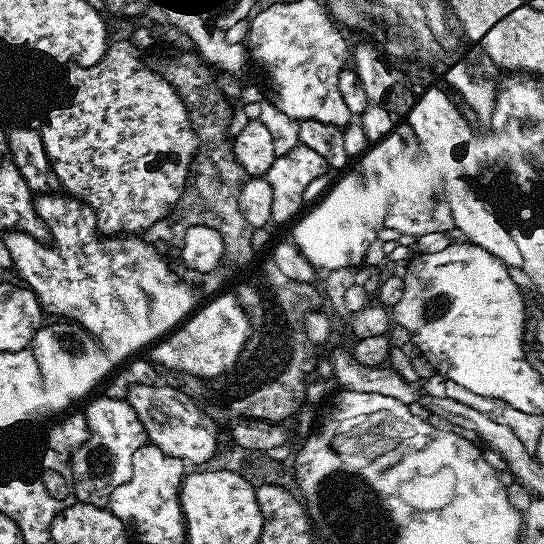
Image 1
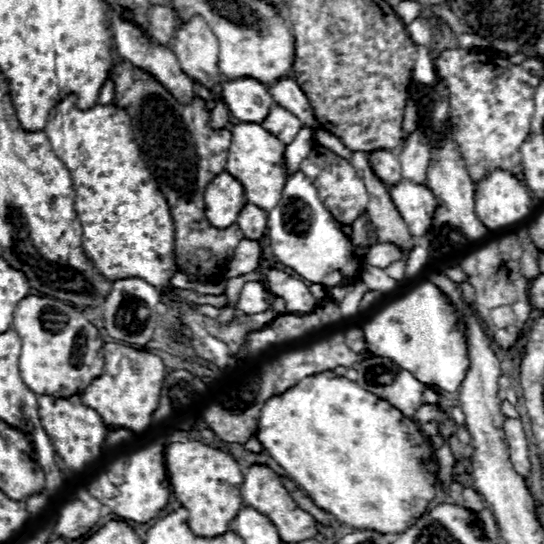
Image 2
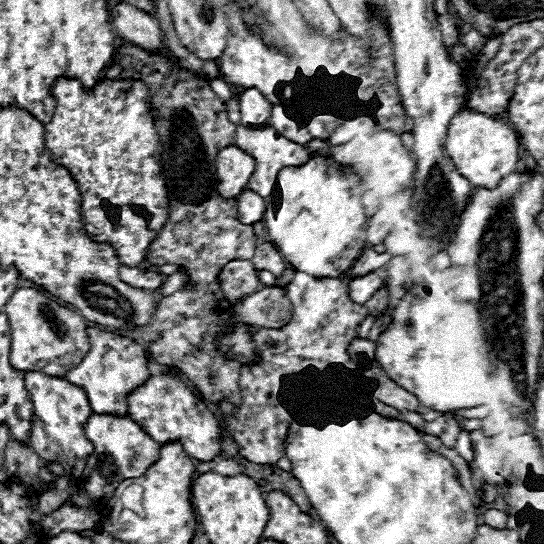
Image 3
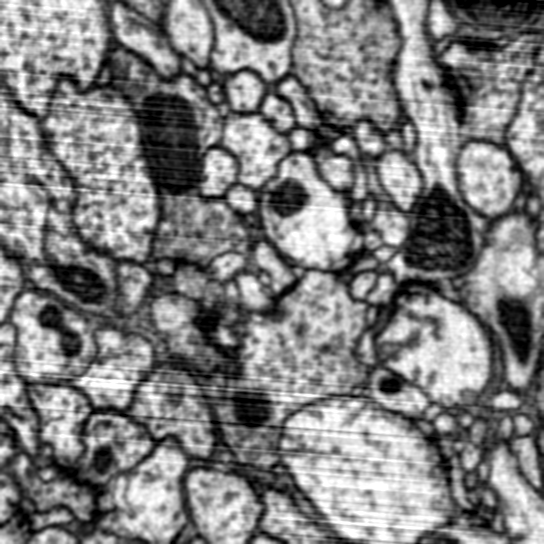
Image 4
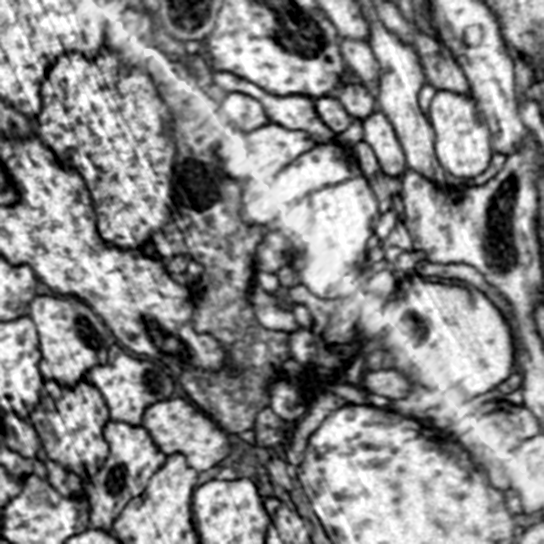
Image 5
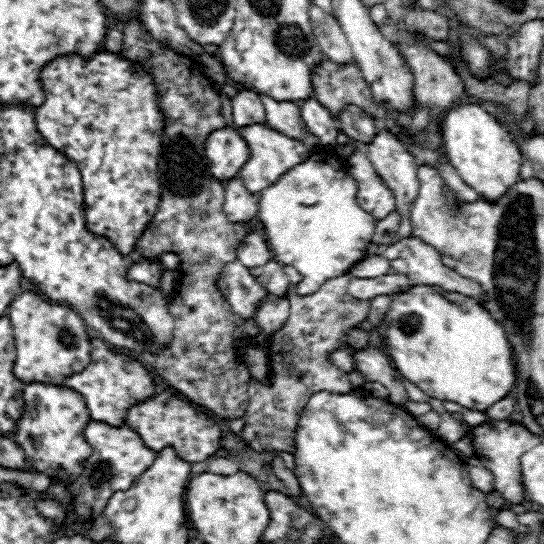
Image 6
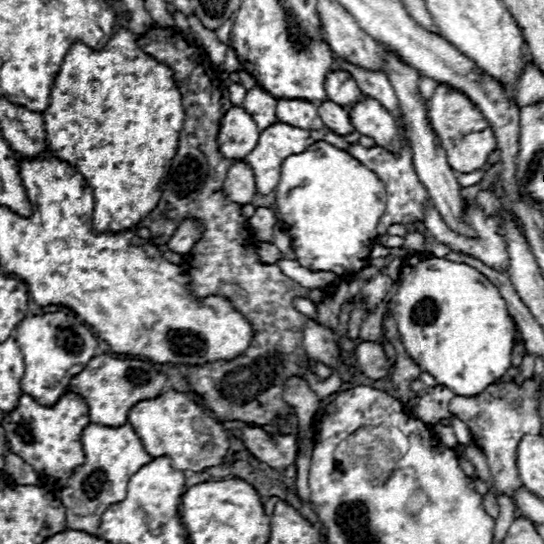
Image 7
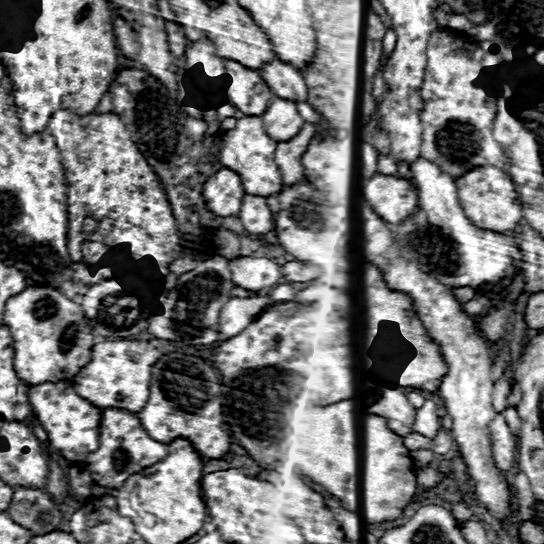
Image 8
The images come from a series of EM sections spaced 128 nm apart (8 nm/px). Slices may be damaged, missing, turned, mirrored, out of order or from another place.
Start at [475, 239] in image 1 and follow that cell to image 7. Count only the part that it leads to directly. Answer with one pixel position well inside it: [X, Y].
[429, 161]

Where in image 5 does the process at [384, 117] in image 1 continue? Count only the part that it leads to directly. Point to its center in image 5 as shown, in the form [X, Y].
[378, 131]

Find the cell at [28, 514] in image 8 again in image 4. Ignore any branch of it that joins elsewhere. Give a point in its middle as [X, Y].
[82, 500]

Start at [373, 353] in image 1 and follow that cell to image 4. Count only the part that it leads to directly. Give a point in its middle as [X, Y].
[387, 390]

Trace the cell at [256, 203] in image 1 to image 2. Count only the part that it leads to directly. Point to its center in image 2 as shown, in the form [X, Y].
[254, 223]

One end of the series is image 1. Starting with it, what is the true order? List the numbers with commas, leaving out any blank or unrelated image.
1, 7, 5, 6, 3, 4, 2, 8

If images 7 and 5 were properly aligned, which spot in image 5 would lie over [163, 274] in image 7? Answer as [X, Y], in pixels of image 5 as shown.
[174, 286]

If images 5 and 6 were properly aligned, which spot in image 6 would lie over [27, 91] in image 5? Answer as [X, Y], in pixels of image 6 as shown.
[23, 84]

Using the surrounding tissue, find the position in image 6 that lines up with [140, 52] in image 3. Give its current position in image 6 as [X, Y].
[135, 40]

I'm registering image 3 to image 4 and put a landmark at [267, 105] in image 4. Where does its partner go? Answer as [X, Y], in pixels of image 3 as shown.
[274, 113]

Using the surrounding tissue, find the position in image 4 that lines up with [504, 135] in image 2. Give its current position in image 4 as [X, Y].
[494, 120]

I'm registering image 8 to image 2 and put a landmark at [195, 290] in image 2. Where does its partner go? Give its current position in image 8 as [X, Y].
[196, 277]

